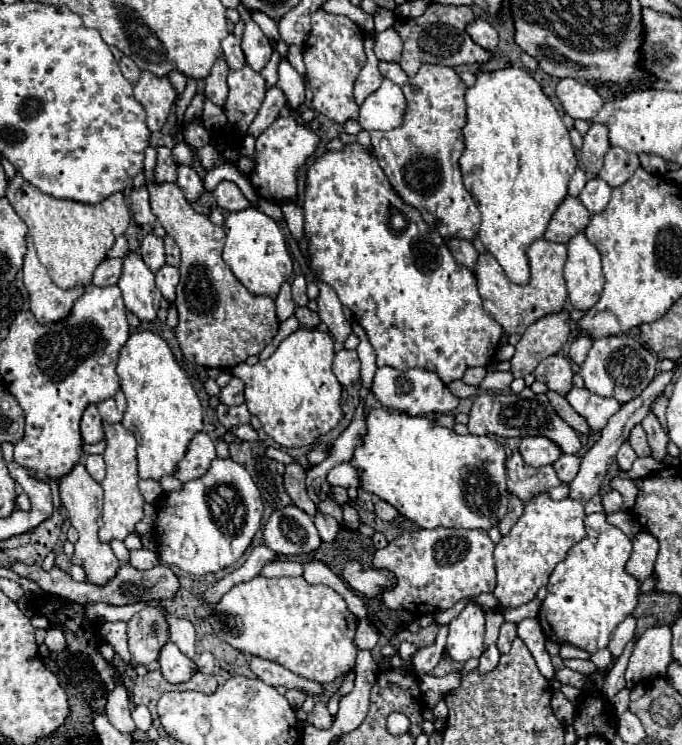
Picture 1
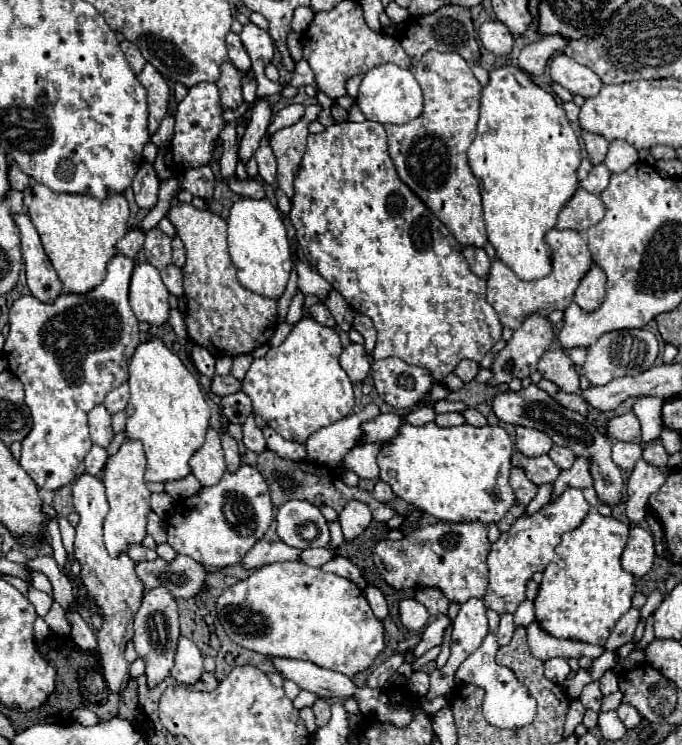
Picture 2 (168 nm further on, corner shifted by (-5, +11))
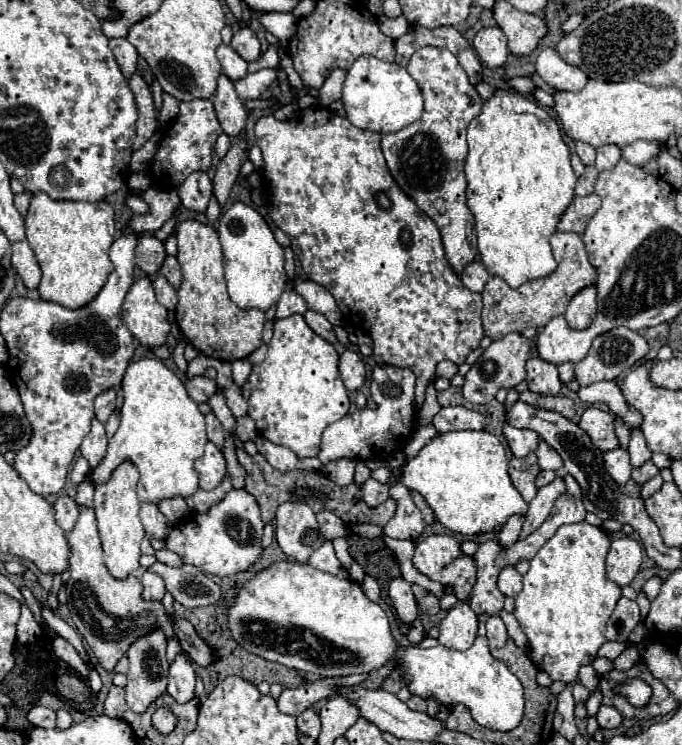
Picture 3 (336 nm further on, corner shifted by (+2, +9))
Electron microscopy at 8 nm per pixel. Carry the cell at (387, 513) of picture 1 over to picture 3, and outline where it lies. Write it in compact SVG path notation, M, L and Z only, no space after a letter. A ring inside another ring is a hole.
M367 479L363 485L361 485L361 491L363 491L363 501L369 505L369 507L377 507L381 503L385 503L389 499L389 493L387 493L389 485L383 485L375 479Z

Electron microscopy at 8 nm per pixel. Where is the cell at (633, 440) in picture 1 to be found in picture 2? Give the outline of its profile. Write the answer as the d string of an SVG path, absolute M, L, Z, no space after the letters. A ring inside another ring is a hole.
M634 413L614 417L606 423L608 437L620 439L620 441L630 441L630 443L642 443L642 431L640 431L640 421Z

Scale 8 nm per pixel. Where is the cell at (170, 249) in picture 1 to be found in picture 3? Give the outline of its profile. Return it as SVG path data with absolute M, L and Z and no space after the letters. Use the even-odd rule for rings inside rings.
M167 257L165 259L165 263L161 265L161 275L175 287L175 289L179 289L179 285L181 285L181 271L179 271L179 263L177 263L177 259L175 257Z

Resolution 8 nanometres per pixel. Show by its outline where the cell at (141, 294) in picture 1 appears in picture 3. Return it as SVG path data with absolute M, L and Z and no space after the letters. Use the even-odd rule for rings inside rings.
M147 277L139 279L127 293L121 317L129 327L131 335L147 349L167 343L169 319L167 309L155 299L151 281Z

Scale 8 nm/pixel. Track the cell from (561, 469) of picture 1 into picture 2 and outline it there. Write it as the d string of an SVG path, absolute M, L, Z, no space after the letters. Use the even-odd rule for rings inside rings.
M554 445L548 455L550 455L550 459L552 459L560 469L570 469L572 463L574 463L574 459L576 459L576 455L574 455L568 447L558 447L558 445Z

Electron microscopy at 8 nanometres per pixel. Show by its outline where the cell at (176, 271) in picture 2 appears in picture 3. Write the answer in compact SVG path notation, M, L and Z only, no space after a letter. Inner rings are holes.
M159 275L159 277L153 281L153 289L155 289L157 301L159 301L167 311L175 311L177 293L175 293L173 285L171 285L163 275Z

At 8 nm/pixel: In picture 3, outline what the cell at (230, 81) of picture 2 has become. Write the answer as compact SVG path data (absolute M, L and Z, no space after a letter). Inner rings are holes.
M219 75L217 93L213 95L213 105L223 133L229 137L239 137L245 129L247 109L243 107L243 101L235 93L233 81L225 75Z

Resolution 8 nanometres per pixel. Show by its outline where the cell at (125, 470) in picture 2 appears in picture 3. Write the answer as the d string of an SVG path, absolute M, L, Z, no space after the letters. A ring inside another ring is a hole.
M121 463L113 477L97 485L95 489L95 517L97 517L97 527L101 535L101 545L103 545L103 555L105 555L105 565L109 573L115 579L125 579L129 573L139 569L139 543L145 537L145 531L139 521L139 499L137 499L137 481L139 481L139 471L131 463Z

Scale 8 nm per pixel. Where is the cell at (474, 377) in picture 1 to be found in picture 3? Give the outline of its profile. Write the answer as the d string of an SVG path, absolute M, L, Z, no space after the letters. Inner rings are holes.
M441 361L441 363L437 363L437 377L451 379L455 373L457 373L457 365L453 361Z

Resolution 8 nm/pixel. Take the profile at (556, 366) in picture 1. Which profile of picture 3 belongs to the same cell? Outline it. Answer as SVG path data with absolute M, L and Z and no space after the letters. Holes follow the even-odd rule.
M531 357L525 369L527 369L525 381L529 391L541 393L541 395L557 395L561 391L561 381L559 381L559 373L555 365L545 363L539 357Z

